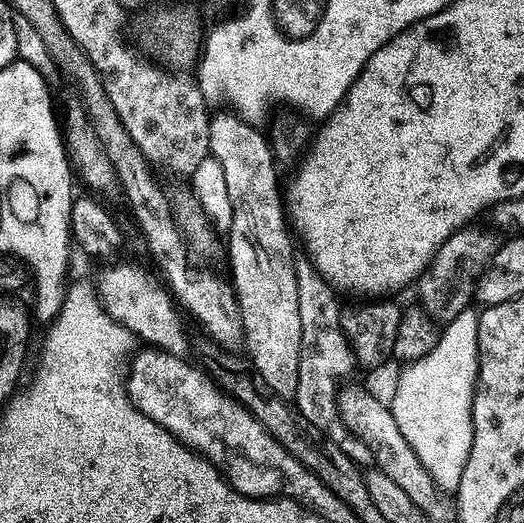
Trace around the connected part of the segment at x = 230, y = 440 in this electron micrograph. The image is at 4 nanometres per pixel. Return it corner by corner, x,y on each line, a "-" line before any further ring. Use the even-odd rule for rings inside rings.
145,345
142,348
129,367
129,375
127,371
127,394
129,400
138,409
154,419
156,423
172,431
181,442
189,444
194,451
204,455
209,462
214,463
240,495
277,497
287,492
290,499
302,498
301,491
297,487
285,491
289,487
288,481
281,479
281,455
286,454
285,446
273,438
273,434
269,432
264,422
255,418
249,412
248,407
238,402
233,395
222,390
214,380
213,384
199,368
192,367
188,363
190,361
188,358
172,355
152,345

